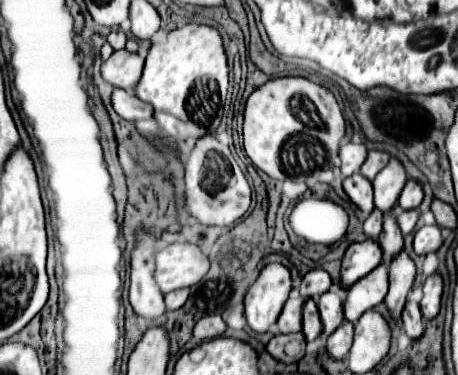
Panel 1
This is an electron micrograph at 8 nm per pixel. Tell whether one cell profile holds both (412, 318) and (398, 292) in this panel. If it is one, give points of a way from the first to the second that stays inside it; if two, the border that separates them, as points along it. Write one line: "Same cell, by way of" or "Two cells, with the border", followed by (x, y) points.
Two cells, with the border (401, 320), (401, 314), (404, 310), (404, 305), (406, 304), (407, 300)

